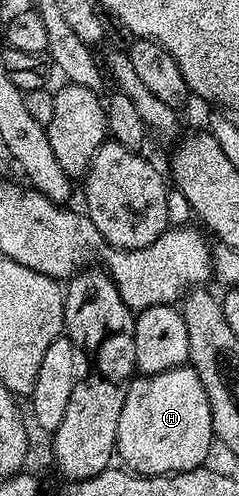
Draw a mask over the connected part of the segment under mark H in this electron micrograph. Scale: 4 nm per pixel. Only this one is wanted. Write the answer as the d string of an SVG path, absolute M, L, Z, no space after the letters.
M185 364L177 366L174 370L164 370L161 374L145 374L136 376L133 382L127 383L128 391L126 392L126 404L122 404L122 416L118 416L118 436L116 437L116 454L118 455L125 467L133 475L136 476L171 476L173 474L181 474L184 470L199 470L205 465L204 462L208 458L208 453L212 450L212 442L214 446L214 435L212 433L212 413L210 412L210 404L206 396L206 390L202 388L202 380L198 380L195 370L191 365Z

